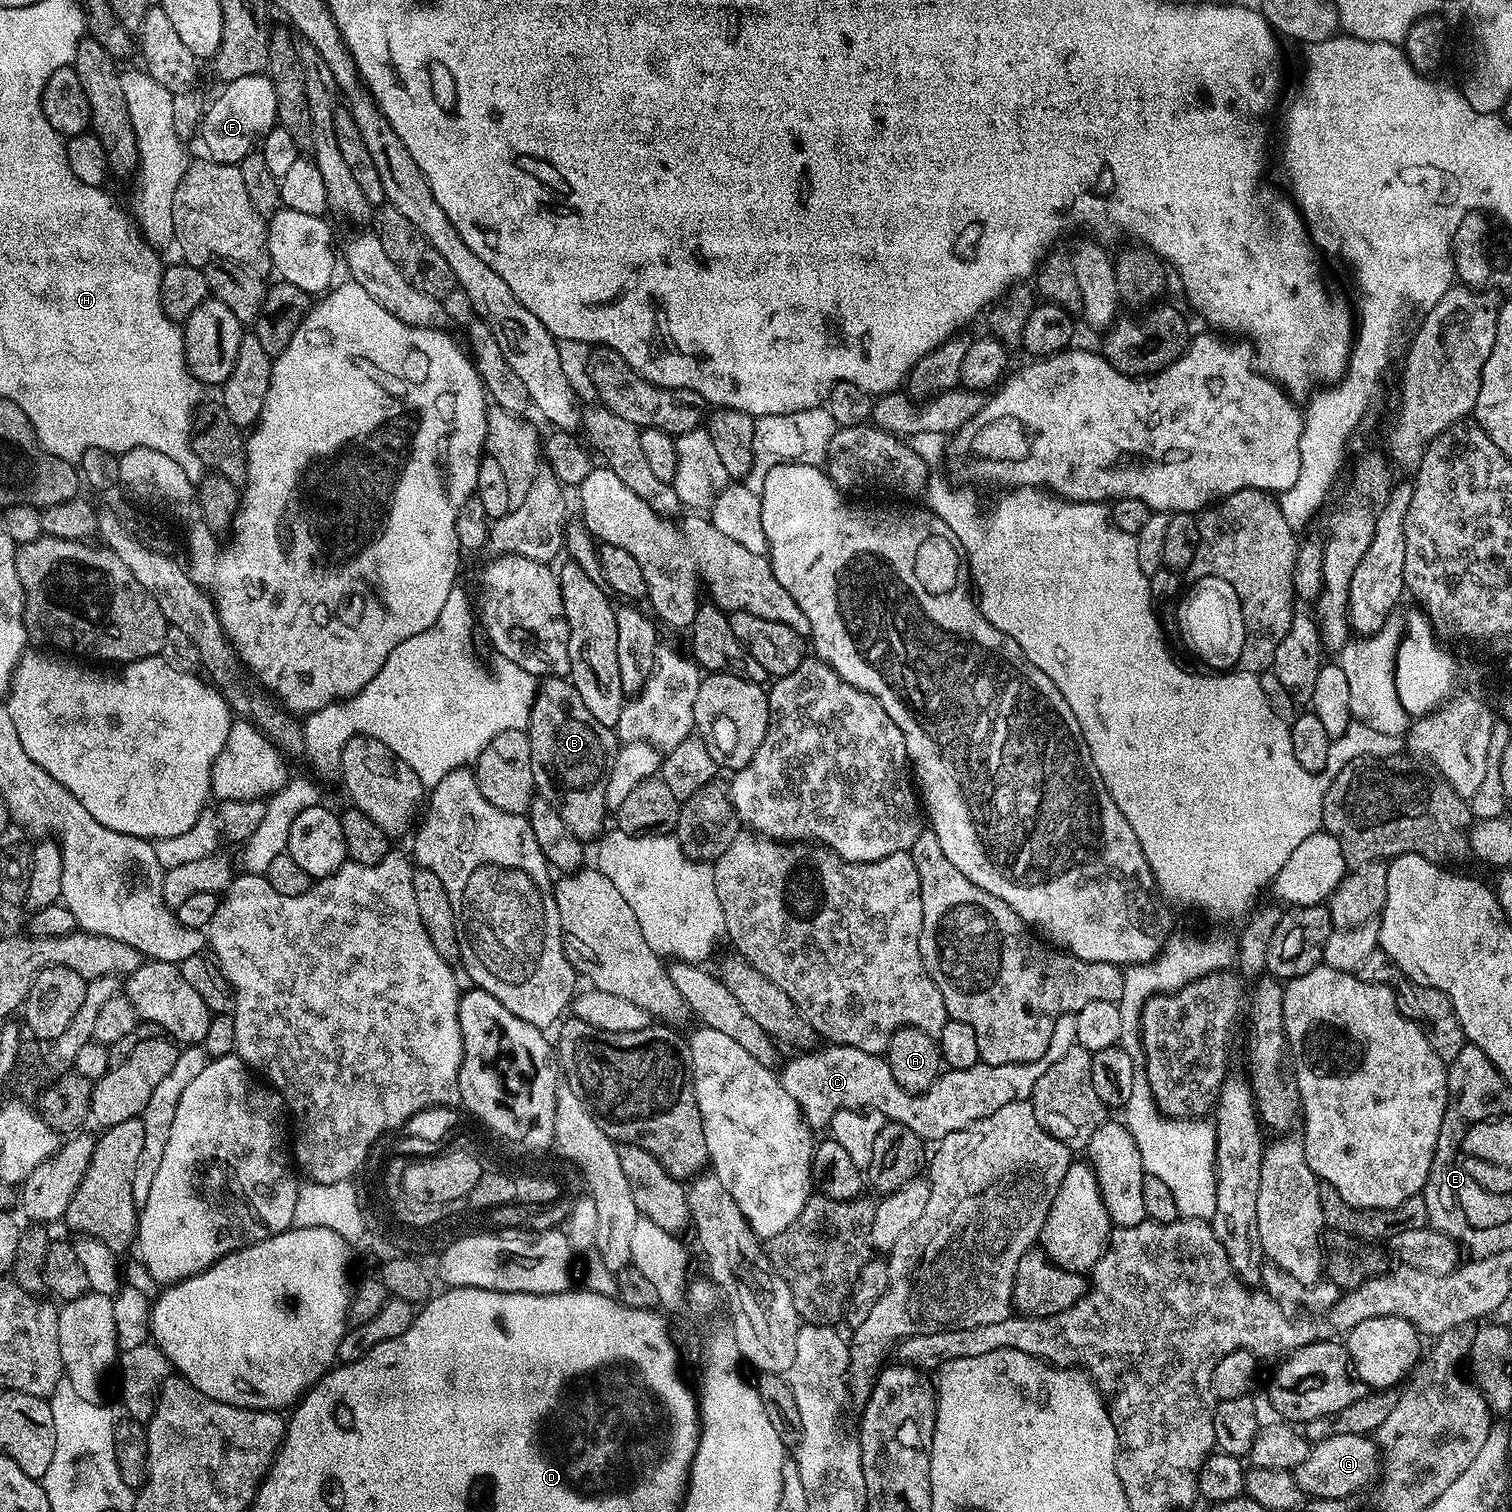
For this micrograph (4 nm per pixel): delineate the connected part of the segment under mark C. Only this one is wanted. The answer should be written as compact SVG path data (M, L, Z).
M1076 1013L1062 1014L1062 1018L1054 1022L1054 1034L1042 1058L1029 1064L990 1066L979 1063L966 1070L944 1070L930 1090L915 1094L902 1090L902 1086L894 1082L894 1074L890 1074L890 1066L883 1055L866 1054L866 1050L841 1044L801 1051L793 1055L796 1057L784 1069L779 1069L778 1075L786 1094L800 1107L800 1115L809 1129L827 1129L838 1110L855 1108L881 1112L885 1121L909 1127L925 1142L938 1142L946 1134L954 1134L954 1130L962 1130L975 1120L994 1114L994 1110L1010 1106L1010 1102L1028 1100L1034 1086L1038 1086L1038 1078L1077 1044L1077 1034Z

